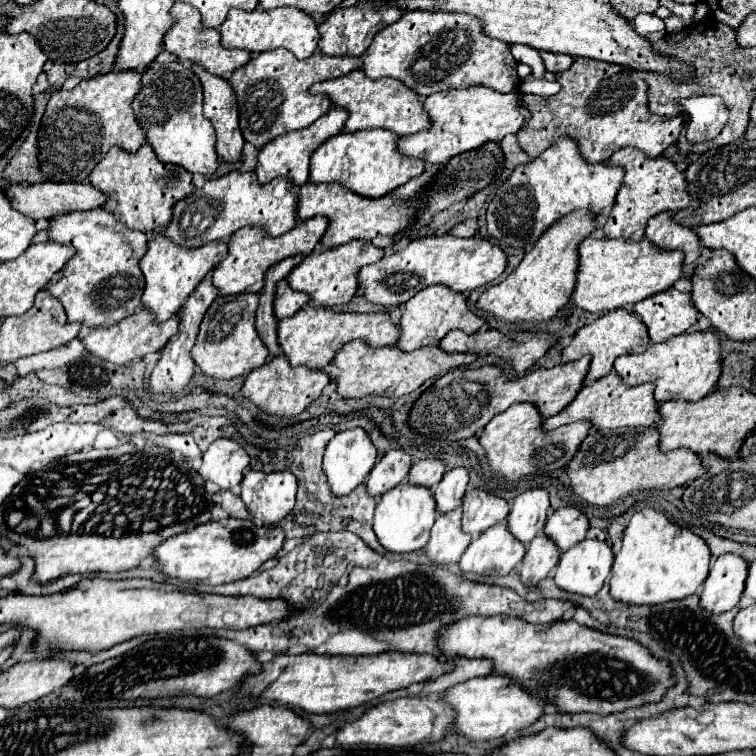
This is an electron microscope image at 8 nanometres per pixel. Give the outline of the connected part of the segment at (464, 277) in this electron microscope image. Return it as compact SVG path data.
M452 234L412 240L404 250L380 258L376 264L364 266L358 278L358 292L380 306L402 306L426 286L444 284L460 294L494 282L506 268L506 256L500 246L482 238L456 238Z

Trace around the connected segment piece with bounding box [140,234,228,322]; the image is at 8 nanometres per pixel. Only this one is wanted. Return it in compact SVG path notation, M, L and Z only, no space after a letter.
M164 234L152 238L148 242L148 252L140 260L140 268L146 278L146 288L142 294L142 308L150 310L154 314L156 322L166 322L170 316L178 314L184 300L194 292L194 288L202 282L202 278L216 268L220 260L228 254L228 248L224 242L206 244L200 248L182 248L168 240Z

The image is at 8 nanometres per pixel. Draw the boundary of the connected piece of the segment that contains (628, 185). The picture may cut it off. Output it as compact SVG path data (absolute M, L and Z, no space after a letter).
M622 148L610 156L610 166L624 168L624 182L616 194L613 208L604 224L604 236L606 238L630 238L630 240L642 240L646 222L660 214L660 212L676 212L688 206L698 206L686 192L686 178L684 172L676 168L670 160L664 156L658 158L646 158L636 148Z

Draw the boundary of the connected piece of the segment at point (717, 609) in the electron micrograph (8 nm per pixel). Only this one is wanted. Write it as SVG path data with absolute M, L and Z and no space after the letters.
M720 556L700 590L700 606L710 614L724 614L732 610L744 590L746 574L748 564L740 556Z

